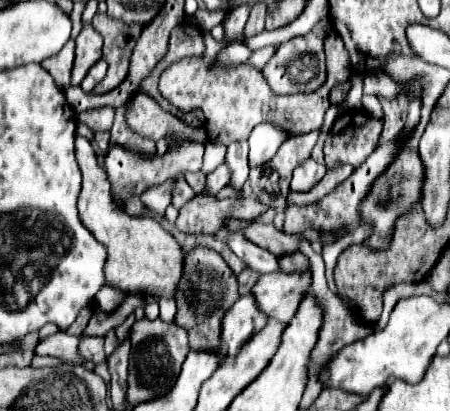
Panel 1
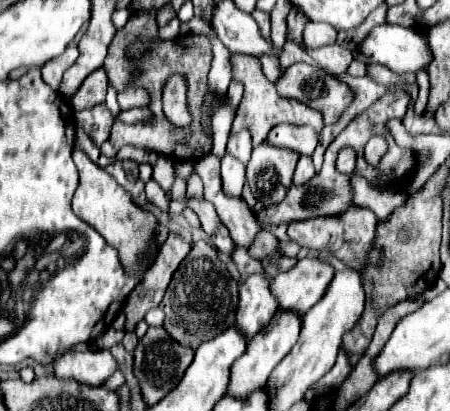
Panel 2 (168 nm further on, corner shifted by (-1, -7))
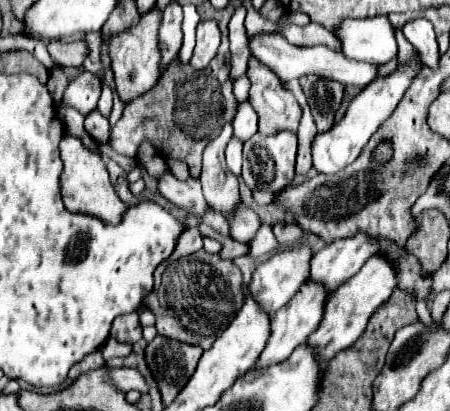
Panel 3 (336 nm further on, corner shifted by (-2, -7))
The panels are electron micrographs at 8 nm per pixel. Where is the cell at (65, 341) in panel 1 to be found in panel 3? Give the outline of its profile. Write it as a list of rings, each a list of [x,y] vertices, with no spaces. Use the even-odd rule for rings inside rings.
[[[108,368],[108,372],[110,372],[112,384],[116,388],[120,388],[122,392],[136,390],[140,394],[148,394],[148,384],[138,370],[134,370],[134,368]]]

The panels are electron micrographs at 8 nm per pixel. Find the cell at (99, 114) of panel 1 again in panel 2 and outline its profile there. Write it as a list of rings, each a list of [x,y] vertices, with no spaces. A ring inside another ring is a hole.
[[[99,104],[95,108],[87,108],[83,112],[75,114],[75,124],[79,130],[87,132],[95,146],[101,146],[111,132],[113,126],[113,116],[105,104]]]

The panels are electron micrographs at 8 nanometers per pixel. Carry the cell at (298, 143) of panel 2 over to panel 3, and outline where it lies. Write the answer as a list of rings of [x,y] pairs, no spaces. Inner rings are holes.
[[[410,60],[410,62],[398,64],[398,68],[392,74],[388,74],[384,78],[376,78],[372,84],[368,84],[368,88],[364,88],[352,100],[348,112],[344,114],[344,118],[338,124],[334,124],[324,134],[316,134],[316,140],[314,140],[314,146],[312,146],[312,158],[313,167],[317,170],[318,174],[336,174],[336,172],[344,170],[348,164],[352,164],[358,158],[358,154],[362,152],[362,148],[366,146],[370,136],[394,112],[394,108],[402,100],[404,92],[408,90],[408,86],[412,84],[412,80],[416,78],[416,74],[422,68],[424,68],[422,60]]]

